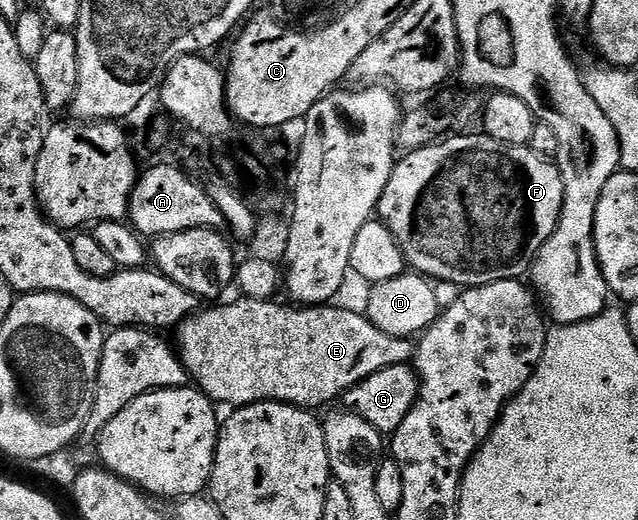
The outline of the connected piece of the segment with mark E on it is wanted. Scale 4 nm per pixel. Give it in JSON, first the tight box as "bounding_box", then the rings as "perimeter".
{"bounding_box":[175,297,415,409],"perimeter":[[[237,297],[234,303],[225,303],[222,307],[209,307],[198,310],[196,313],[189,315],[177,328],[177,343],[175,339],[175,350],[181,357],[181,363],[184,364],[185,370],[189,372],[192,382],[200,389],[202,393],[208,395],[214,404],[230,403],[230,408],[236,409],[246,407],[252,403],[289,403],[292,407],[303,407],[306,409],[318,409],[324,403],[333,403],[340,400],[349,392],[352,387],[359,385],[371,373],[379,373],[379,369],[387,369],[391,365],[403,365],[409,363],[415,355],[415,343],[412,338],[404,339],[403,337],[391,337],[383,333],[368,317],[368,314],[357,311],[348,311],[345,307],[333,307],[337,305],[288,305],[284,307],[278,301],[266,301],[263,299],[246,299]]]}

